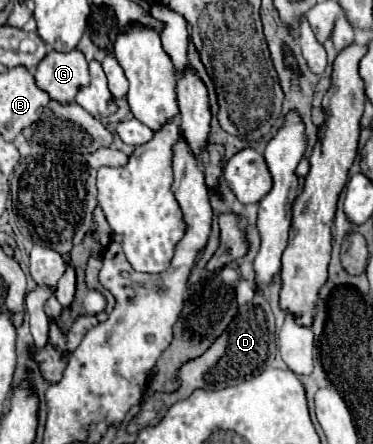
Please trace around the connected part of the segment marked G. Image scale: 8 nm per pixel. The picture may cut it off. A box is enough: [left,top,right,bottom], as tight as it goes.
[35,49,89,105]

